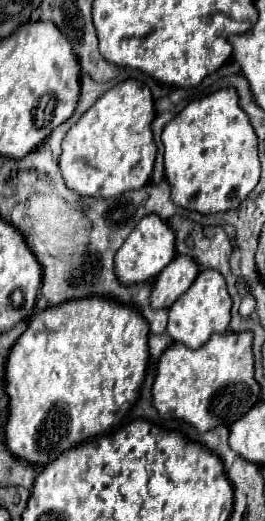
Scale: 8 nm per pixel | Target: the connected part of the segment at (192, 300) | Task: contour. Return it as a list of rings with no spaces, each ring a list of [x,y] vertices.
[[[203,270],[191,284],[191,288],[179,296],[179,300],[169,308],[167,334],[189,348],[203,346],[213,334],[223,334],[231,320],[231,296],[225,286],[225,278],[215,270]]]

